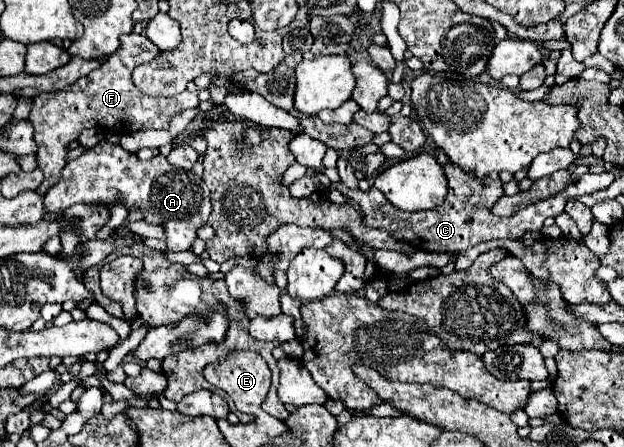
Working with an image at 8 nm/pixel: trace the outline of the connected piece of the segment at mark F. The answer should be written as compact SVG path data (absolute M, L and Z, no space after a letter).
M127 33L121 37L119 53L113 53L99 69L57 93L41 93L33 99L29 121L33 123L35 141L39 145L37 165L45 173L45 181L37 193L45 195L47 189L59 181L67 163L65 159L69 153L69 143L75 141L83 129L117 129L119 133L131 133L139 129L169 129L171 119L177 113L199 107L197 93L183 91L175 97L147 97L131 83L133 69L145 61L151 61L155 55L159 55L159 49L145 35Z

